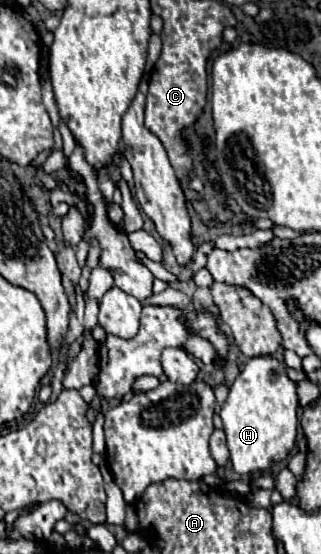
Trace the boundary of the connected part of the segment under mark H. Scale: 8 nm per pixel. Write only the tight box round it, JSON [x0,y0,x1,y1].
[220,356,296,474]

